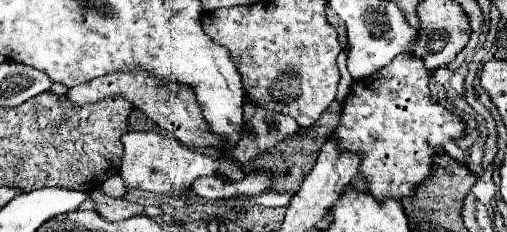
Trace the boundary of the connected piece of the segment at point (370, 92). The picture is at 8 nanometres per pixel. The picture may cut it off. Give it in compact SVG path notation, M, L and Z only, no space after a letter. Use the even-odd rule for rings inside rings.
M407 51L367 77L367 83L353 81L351 97L343 103L333 139L339 151L349 149L361 157L359 173L365 179L367 193L379 203L383 199L401 201L413 195L417 183L431 175L433 155L445 153L445 143L467 135L465 121L431 99L431 75L433 71L429 71L413 51Z

